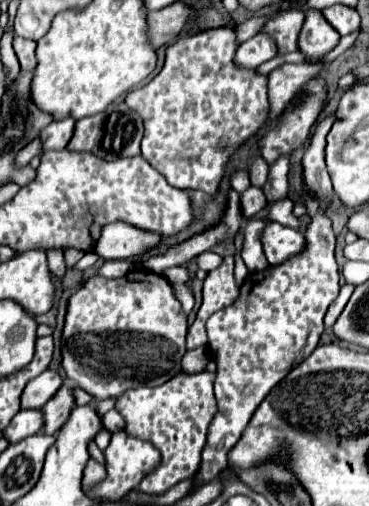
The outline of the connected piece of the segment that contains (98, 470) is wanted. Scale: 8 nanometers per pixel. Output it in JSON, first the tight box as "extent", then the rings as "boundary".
{"extent":[82,458,105,489],"boundary":[[[89,458],[87,466],[85,466],[85,472],[83,472],[82,487],[83,489],[91,488],[97,484],[97,480],[103,480],[105,476],[105,466],[99,464],[97,460]]]}

